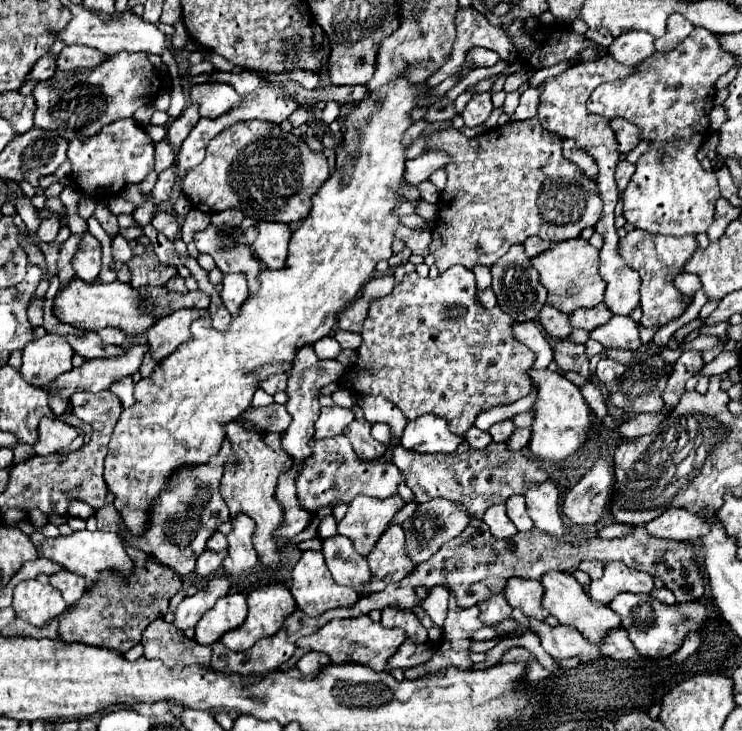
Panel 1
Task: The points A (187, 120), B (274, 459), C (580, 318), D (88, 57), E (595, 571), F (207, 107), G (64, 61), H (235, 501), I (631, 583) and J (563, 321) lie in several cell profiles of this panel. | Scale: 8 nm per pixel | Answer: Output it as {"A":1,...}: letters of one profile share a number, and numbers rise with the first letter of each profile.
{"A":1,"B":2,"C":3,"D":4,"E":5,"F":6,"G":4,"H":2,"I":7,"J":8}

